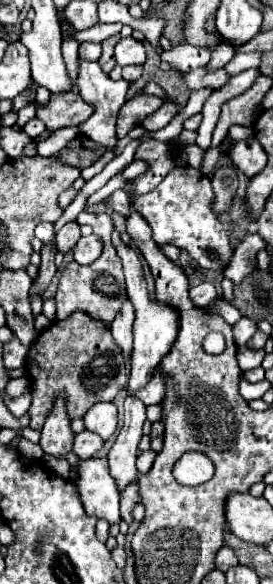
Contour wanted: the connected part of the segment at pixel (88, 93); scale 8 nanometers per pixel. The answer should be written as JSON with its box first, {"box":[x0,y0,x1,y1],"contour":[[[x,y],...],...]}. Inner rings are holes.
{"box":[76,58,128,150],"contour":[[[78,58],[78,78],[76,78],[76,86],[78,86],[78,94],[86,100],[86,102],[94,102],[94,106],[98,106],[98,110],[94,110],[94,114],[82,122],[80,130],[86,138],[102,144],[106,150],[114,150],[118,136],[116,136],[116,120],[118,120],[118,112],[124,106],[126,100],[126,92],[128,92],[128,82],[124,80],[110,80],[108,74],[104,74],[104,70],[100,68],[98,62],[90,62],[84,58]]]}

